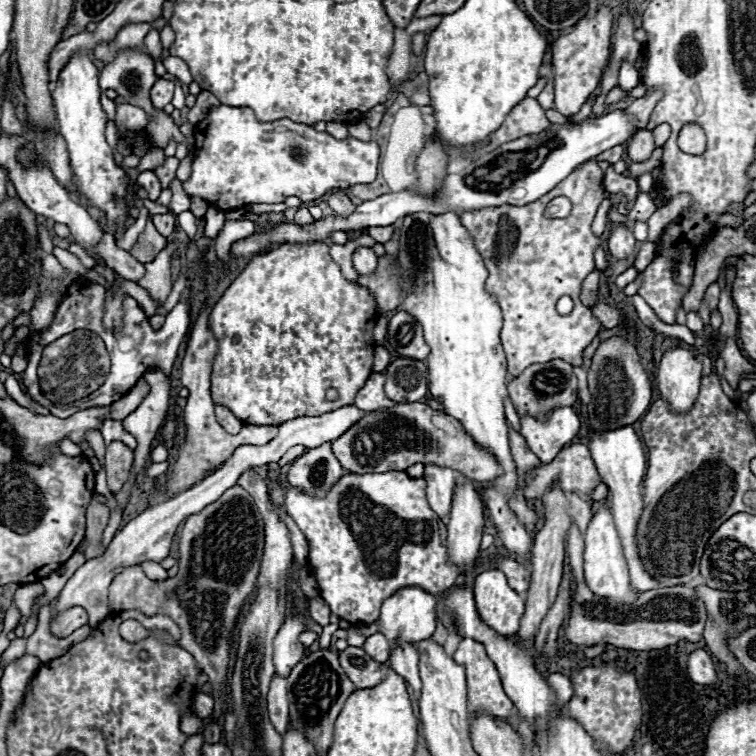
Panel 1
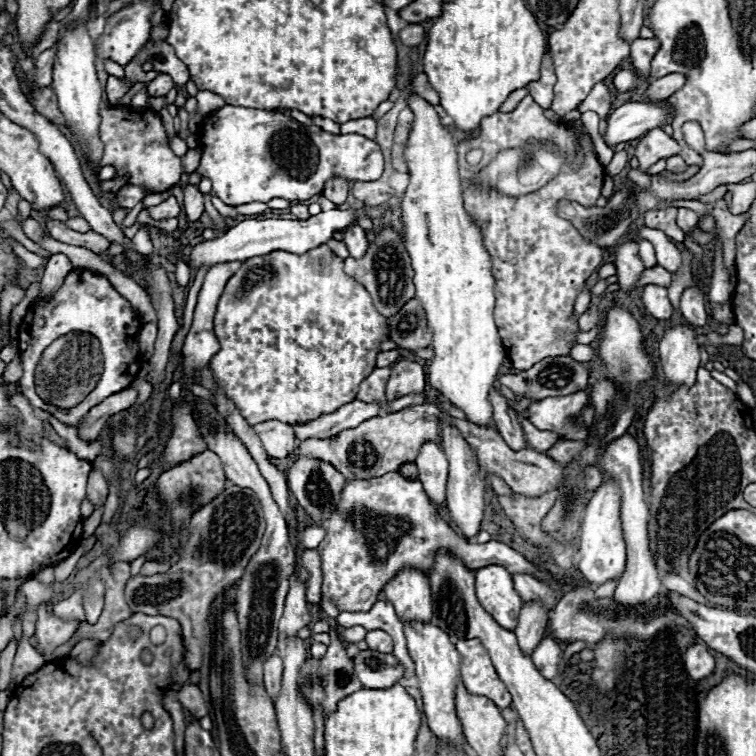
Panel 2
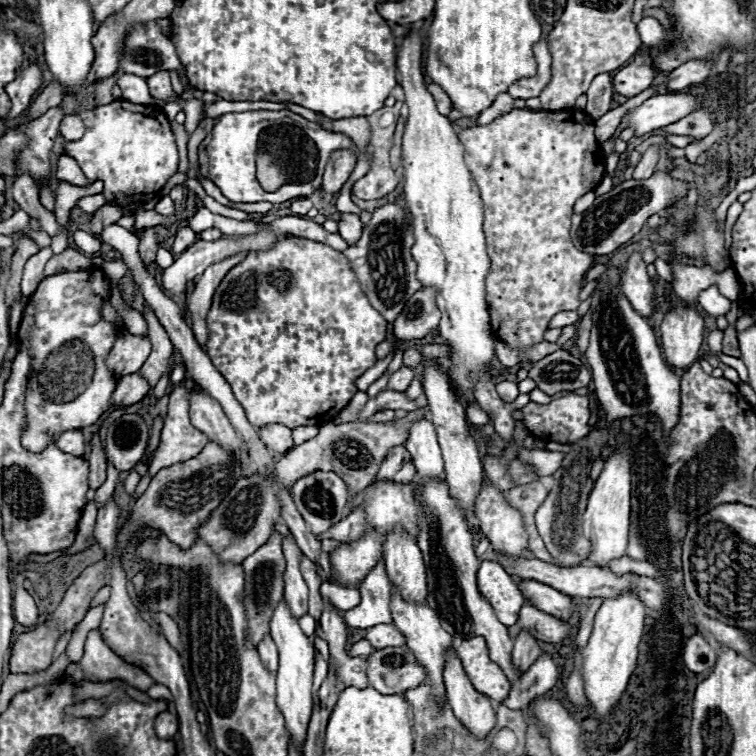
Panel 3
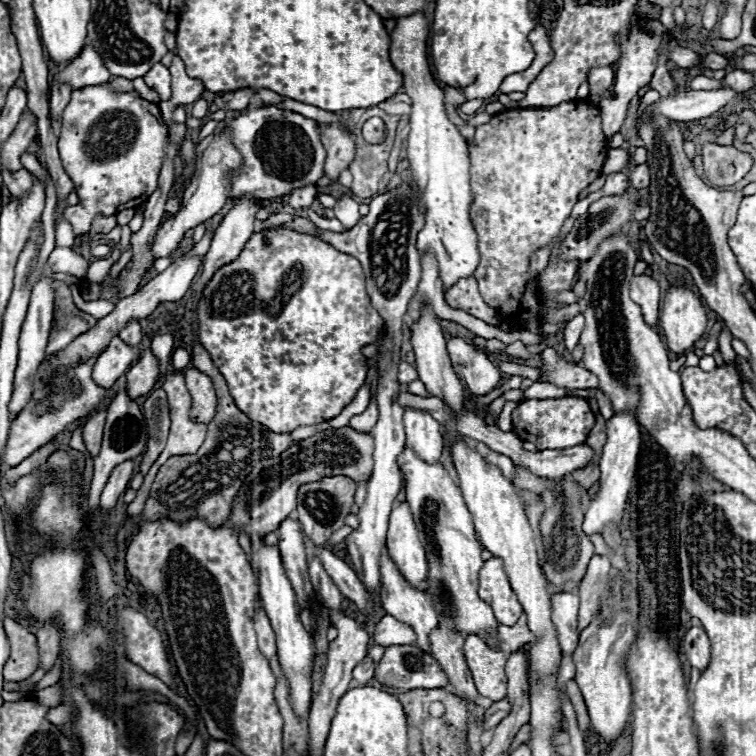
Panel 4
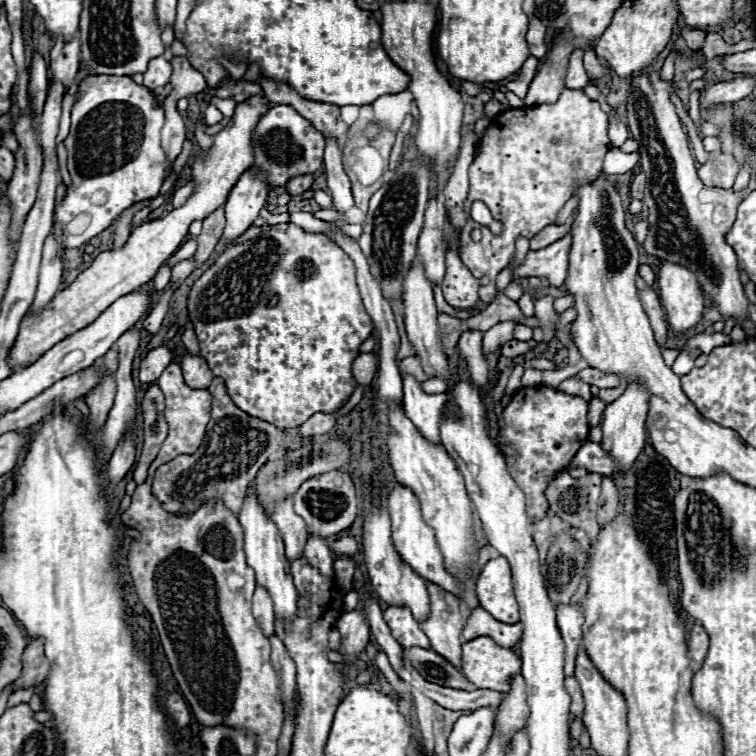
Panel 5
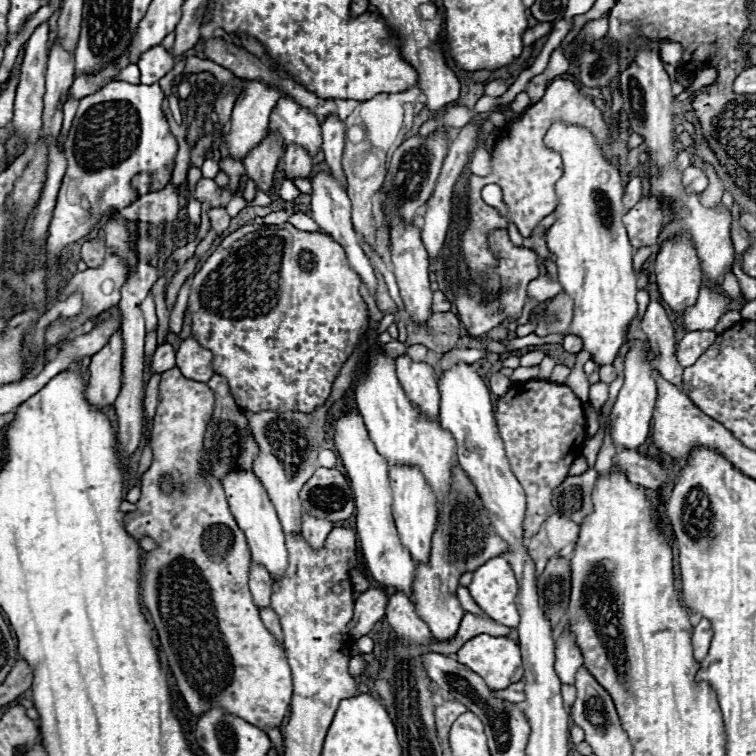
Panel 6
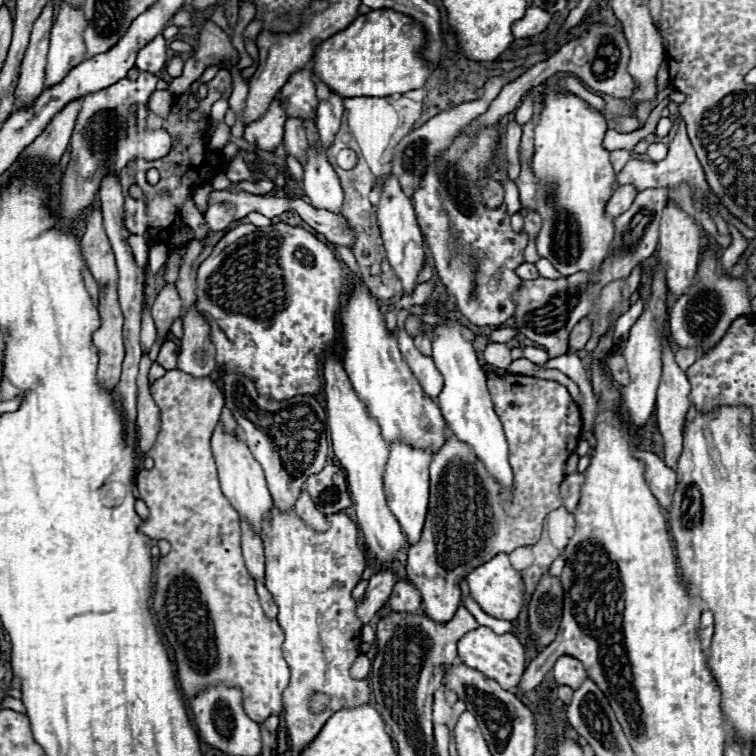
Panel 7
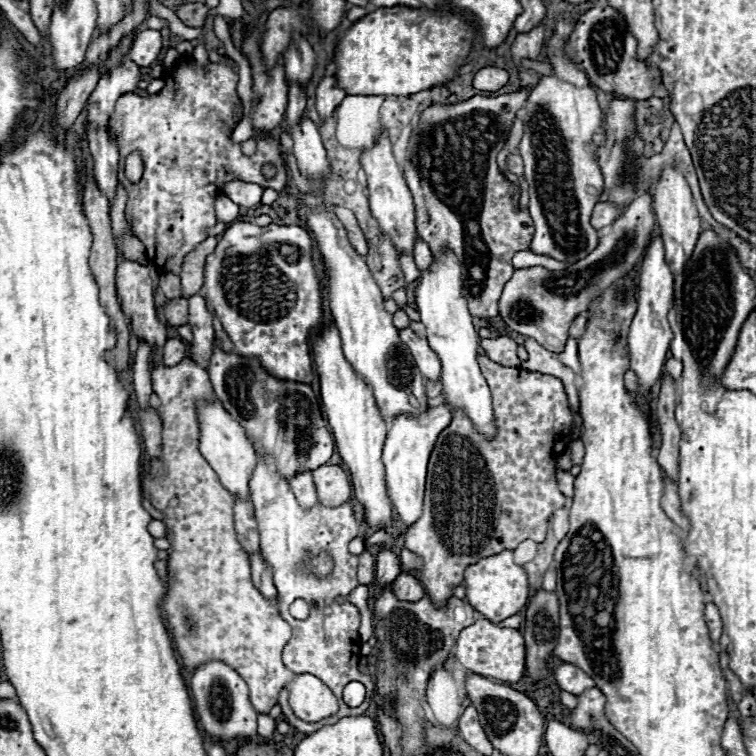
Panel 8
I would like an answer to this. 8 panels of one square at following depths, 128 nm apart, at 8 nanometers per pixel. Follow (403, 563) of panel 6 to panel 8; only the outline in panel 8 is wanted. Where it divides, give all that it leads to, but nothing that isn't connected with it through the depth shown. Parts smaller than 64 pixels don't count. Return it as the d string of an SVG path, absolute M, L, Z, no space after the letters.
M330 320L314 338L312 350L314 350L316 372L320 378L320 398L328 416L328 424L334 434L336 448L350 470L354 494L358 502L364 504L366 508L366 520L370 528L376 528L376 530L386 528L392 522L392 506L384 488L384 468L382 468L380 456L382 456L382 446L384 446L388 426L380 416L370 384L366 384L362 376L358 376L358 372L350 368L350 362L346 360L342 352L340 332L334 320Z

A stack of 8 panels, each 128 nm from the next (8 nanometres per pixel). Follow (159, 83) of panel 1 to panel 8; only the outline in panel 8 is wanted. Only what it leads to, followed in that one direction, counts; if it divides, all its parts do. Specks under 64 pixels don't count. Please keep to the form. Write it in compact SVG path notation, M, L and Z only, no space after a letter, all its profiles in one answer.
M140 30L136 32L132 46L128 50L128 58L134 60L138 66L150 66L162 50L162 38L158 30Z

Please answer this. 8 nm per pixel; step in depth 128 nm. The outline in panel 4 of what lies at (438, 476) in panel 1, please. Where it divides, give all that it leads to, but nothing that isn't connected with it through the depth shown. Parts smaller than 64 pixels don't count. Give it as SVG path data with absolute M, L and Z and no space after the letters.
M406 408L404 426L406 426L406 444L422 460L438 462L442 454L442 446L444 446L440 424L428 412Z

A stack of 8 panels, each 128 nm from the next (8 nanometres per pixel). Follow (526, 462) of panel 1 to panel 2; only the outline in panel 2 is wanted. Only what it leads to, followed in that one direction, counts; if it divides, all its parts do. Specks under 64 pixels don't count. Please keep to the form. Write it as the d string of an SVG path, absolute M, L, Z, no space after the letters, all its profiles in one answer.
M490 390L490 404L492 404L492 418L494 418L494 424L500 432L500 436L506 440L506 444L512 448L512 450L522 450L524 448L524 430L522 426L518 424L518 414L514 410L516 401L511 401L498 390Z

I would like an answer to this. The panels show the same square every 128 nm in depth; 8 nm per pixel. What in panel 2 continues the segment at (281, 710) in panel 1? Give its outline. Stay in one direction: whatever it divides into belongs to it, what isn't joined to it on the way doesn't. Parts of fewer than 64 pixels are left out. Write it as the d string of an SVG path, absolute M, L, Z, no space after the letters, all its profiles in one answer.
M272 654L266 658L266 664L264 664L264 686L272 700L278 698L280 680L282 680L282 660L278 654Z

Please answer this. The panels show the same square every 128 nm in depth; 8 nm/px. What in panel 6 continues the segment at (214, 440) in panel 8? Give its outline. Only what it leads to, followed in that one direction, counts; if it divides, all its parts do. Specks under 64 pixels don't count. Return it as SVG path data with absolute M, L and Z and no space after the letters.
M234 470L228 472L222 480L230 510L238 522L238 526L242 528L242 532L248 538L248 546L252 552L252 560L266 566L266 570L272 574L272 578L278 578L286 572L288 566L288 558L286 558L286 546L284 546L284 532L280 528L280 520L274 512L274 506L266 494L266 490L262 488L262 482L258 480L258 476L254 476L252 470Z

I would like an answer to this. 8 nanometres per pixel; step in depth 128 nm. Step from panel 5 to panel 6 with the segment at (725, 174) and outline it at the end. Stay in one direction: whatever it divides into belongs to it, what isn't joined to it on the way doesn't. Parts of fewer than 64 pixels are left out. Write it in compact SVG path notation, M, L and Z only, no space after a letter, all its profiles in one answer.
M690 166L690 168L684 170L682 184L686 184L686 190L688 192L698 192L700 194L708 186L708 178L706 178L706 174L700 168Z

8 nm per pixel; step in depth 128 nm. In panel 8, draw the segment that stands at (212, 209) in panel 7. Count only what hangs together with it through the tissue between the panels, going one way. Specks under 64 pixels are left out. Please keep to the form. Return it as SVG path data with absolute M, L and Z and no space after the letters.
M224 194L216 198L214 208L216 208L216 216L220 222L232 222L238 216L238 206L230 198L226 198Z

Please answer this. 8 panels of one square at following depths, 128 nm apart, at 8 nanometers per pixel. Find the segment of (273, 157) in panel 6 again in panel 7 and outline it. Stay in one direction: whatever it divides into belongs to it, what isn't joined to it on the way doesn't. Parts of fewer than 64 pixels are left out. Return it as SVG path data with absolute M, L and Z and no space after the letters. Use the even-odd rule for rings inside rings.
M278 94L270 102L270 108L258 120L254 120L246 126L244 140L258 150L274 152L276 146L282 144L284 122L286 122L286 112L282 112L282 100ZM259 180L257 182L242 181L237 185L237 191L243 190L250 194L256 194L256 196L264 196L268 192L272 192L274 184L272 180Z

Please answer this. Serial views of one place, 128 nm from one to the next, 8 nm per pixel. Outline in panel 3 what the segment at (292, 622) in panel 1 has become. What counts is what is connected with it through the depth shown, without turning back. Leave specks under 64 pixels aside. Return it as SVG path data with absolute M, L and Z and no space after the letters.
M284 536L282 540L282 548L284 548L284 556L286 556L286 572L284 572L284 600L288 602L292 614L296 618L304 616L308 612L308 586L300 574L300 558L302 552L300 548L294 544L294 536Z

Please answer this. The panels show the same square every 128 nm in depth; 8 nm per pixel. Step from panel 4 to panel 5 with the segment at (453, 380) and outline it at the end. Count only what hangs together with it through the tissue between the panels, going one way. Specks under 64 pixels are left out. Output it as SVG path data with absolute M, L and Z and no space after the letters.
M416 256L404 276L404 324L406 324L406 332L408 332L408 338L410 342L414 344L416 348L416 356L422 360L422 368L424 372L432 378L432 376L448 376L448 362L446 362L446 354L440 346L440 336L438 336L438 322L436 322L436 316L438 316L438 310L436 310L436 304L434 304L434 294L432 294L432 284L430 280L426 280L426 274L424 274L424 266L422 266L422 260Z

